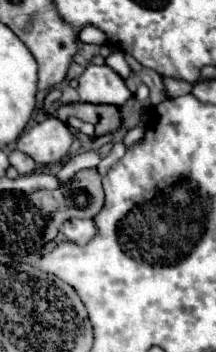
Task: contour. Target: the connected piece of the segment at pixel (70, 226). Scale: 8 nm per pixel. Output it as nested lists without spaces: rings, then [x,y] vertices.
[[[74,218],[74,220],[68,220],[64,222],[62,226],[62,232],[68,240],[76,242],[76,244],[86,244],[94,238],[96,234],[96,224],[92,218]]]

